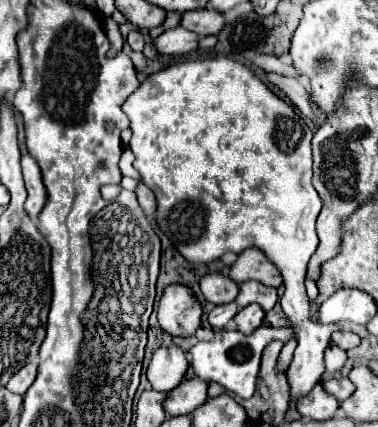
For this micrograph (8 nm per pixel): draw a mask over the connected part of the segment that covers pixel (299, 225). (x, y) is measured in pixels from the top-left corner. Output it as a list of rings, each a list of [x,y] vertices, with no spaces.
[[[228,57],[168,65],[150,75],[128,97],[122,109],[130,119],[130,149],[136,155],[134,167],[158,201],[156,223],[184,257],[192,263],[208,263],[222,257],[224,251],[242,253],[248,247],[258,247],[278,265],[286,287],[280,305],[298,341],[286,377],[292,399],[306,395],[324,375],[324,351],[332,335],[330,325],[318,325],[318,321],[312,319],[310,299],[304,287],[308,261],[318,249],[316,217],[322,209],[322,201],[312,187],[310,127],[288,103],[274,95],[258,75]]]

